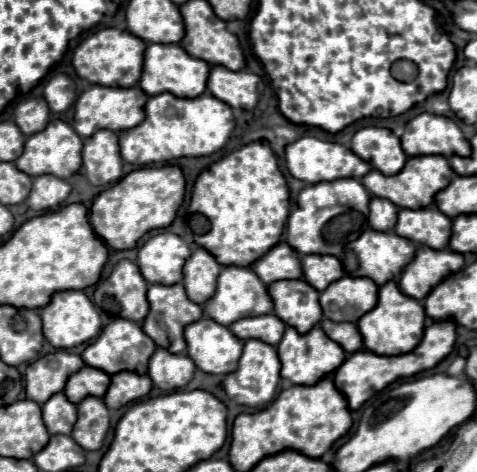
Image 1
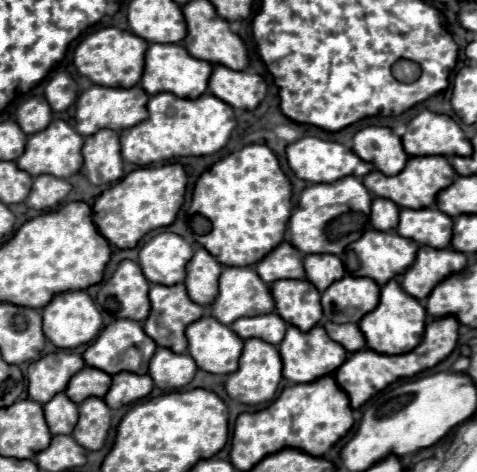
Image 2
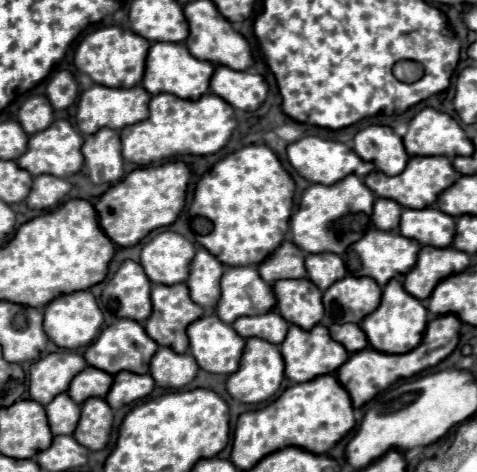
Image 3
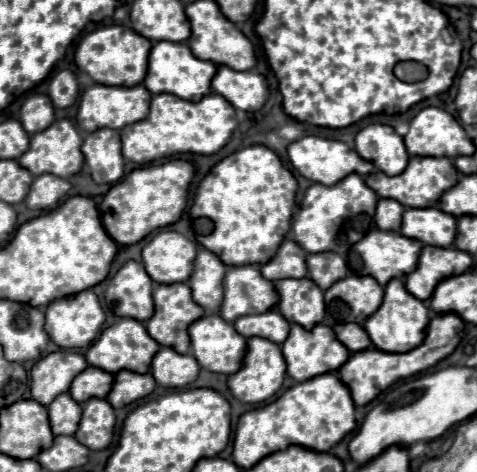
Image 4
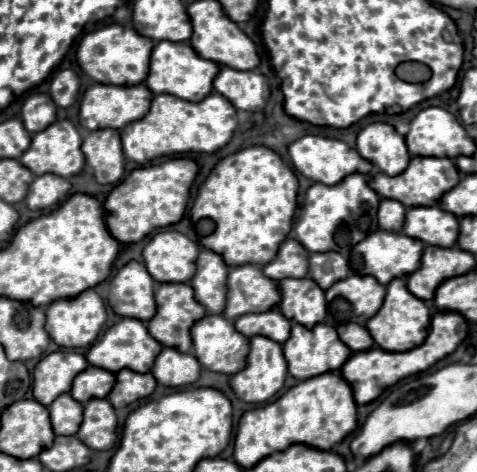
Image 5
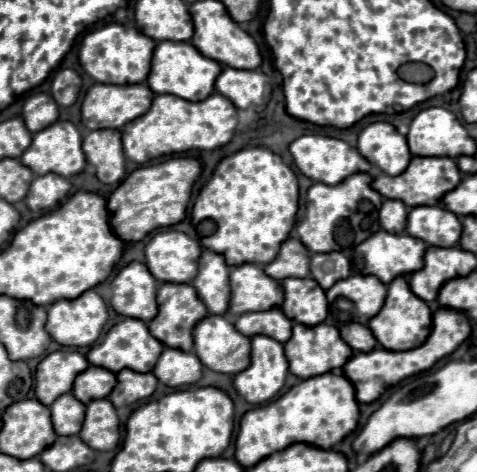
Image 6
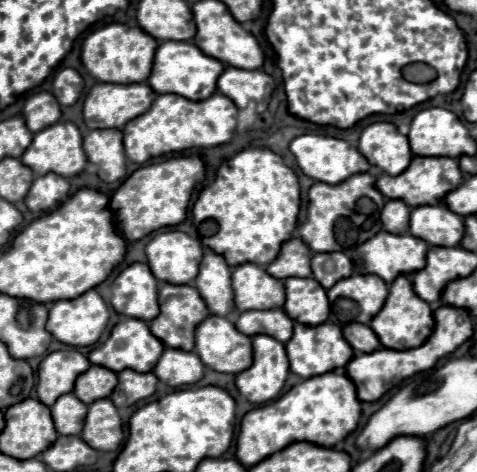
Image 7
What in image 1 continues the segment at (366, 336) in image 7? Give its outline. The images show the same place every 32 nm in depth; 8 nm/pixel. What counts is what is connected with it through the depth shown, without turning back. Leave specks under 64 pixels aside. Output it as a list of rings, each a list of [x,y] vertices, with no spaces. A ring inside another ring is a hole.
[[[324,320],[324,322],[320,322],[320,326],[324,328],[326,336],[336,340],[348,354],[358,352],[362,348],[362,336],[360,336],[360,330],[358,330],[356,324]]]

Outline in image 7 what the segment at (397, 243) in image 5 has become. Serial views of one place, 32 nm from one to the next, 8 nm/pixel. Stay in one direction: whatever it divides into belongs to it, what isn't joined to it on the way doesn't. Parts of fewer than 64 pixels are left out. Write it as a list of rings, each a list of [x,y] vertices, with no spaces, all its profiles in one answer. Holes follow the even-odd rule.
[[[380,230],[372,240],[366,240],[360,244],[360,248],[354,250],[354,270],[358,274],[376,274],[386,284],[392,284],[400,274],[412,274],[426,266],[426,252],[428,244],[412,234],[390,234],[386,230]]]

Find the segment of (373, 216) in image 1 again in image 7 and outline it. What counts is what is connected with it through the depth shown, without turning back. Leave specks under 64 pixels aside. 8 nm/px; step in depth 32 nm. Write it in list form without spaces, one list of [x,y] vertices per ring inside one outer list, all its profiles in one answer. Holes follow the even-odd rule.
[[[388,200],[382,212],[384,230],[396,234],[408,234],[410,224],[410,208],[402,200]]]

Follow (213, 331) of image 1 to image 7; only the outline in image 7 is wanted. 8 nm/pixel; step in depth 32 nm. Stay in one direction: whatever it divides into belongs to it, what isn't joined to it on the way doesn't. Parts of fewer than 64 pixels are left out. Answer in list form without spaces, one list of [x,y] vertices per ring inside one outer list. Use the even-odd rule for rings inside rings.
[[[210,314],[198,324],[194,350],[216,372],[238,374],[252,366],[252,338],[222,316]]]

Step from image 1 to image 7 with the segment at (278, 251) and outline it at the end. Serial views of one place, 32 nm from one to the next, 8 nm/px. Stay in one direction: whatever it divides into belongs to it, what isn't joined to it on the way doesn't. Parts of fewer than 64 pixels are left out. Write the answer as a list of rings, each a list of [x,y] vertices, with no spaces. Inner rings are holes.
[[[292,238],[288,242],[282,244],[282,250],[278,254],[278,258],[266,266],[266,270],[274,276],[274,278],[292,278],[292,276],[310,276],[312,270],[310,268],[310,258],[312,258],[312,250],[308,248],[308,244],[304,244],[304,240],[300,238]]]

